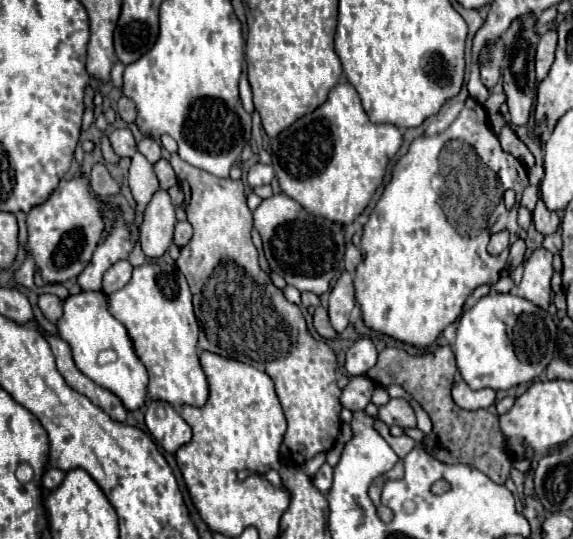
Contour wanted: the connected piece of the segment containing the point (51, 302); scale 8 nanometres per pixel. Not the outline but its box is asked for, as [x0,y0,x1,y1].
[38,293,62,323]

